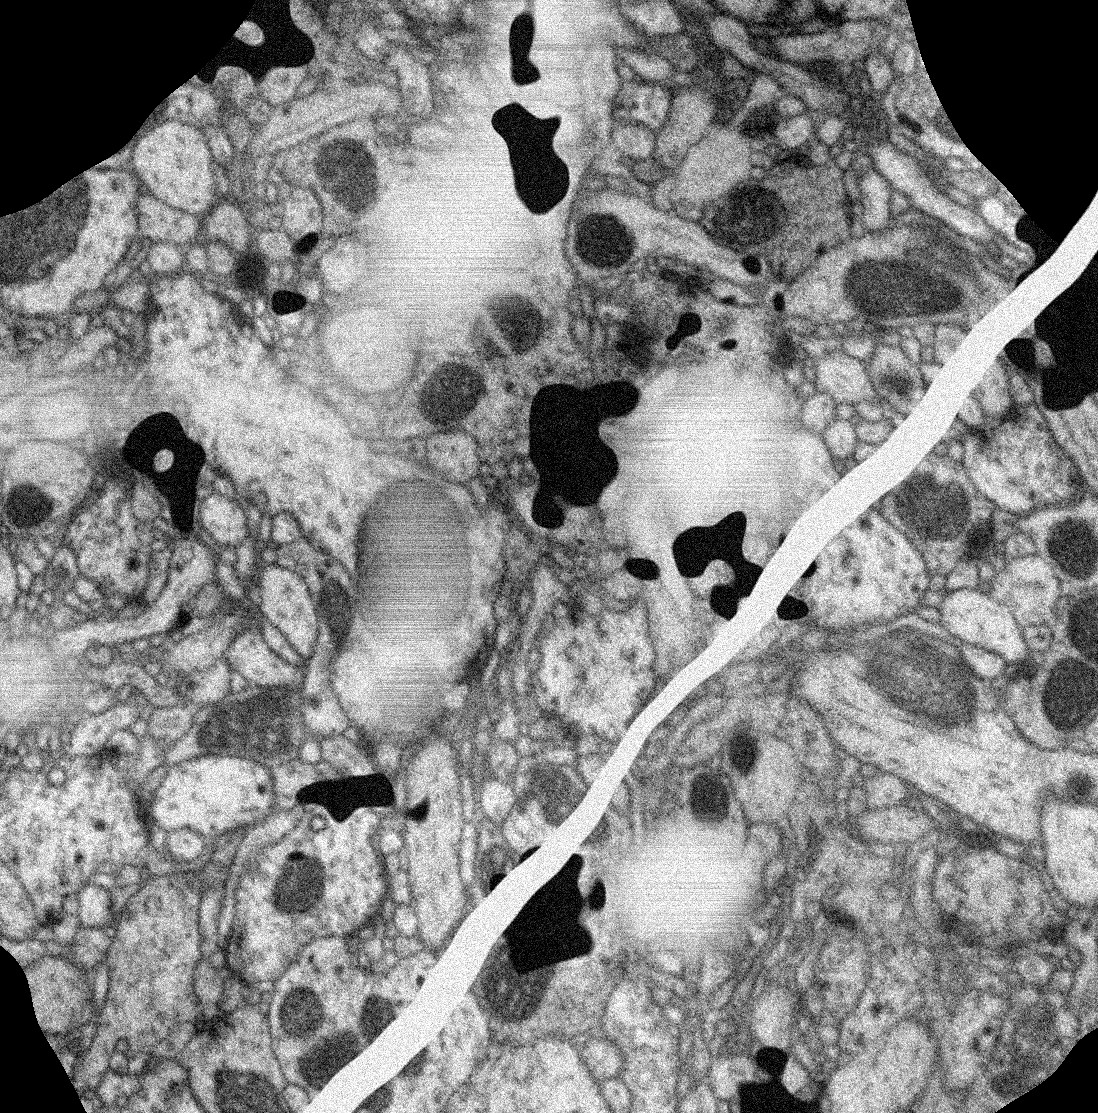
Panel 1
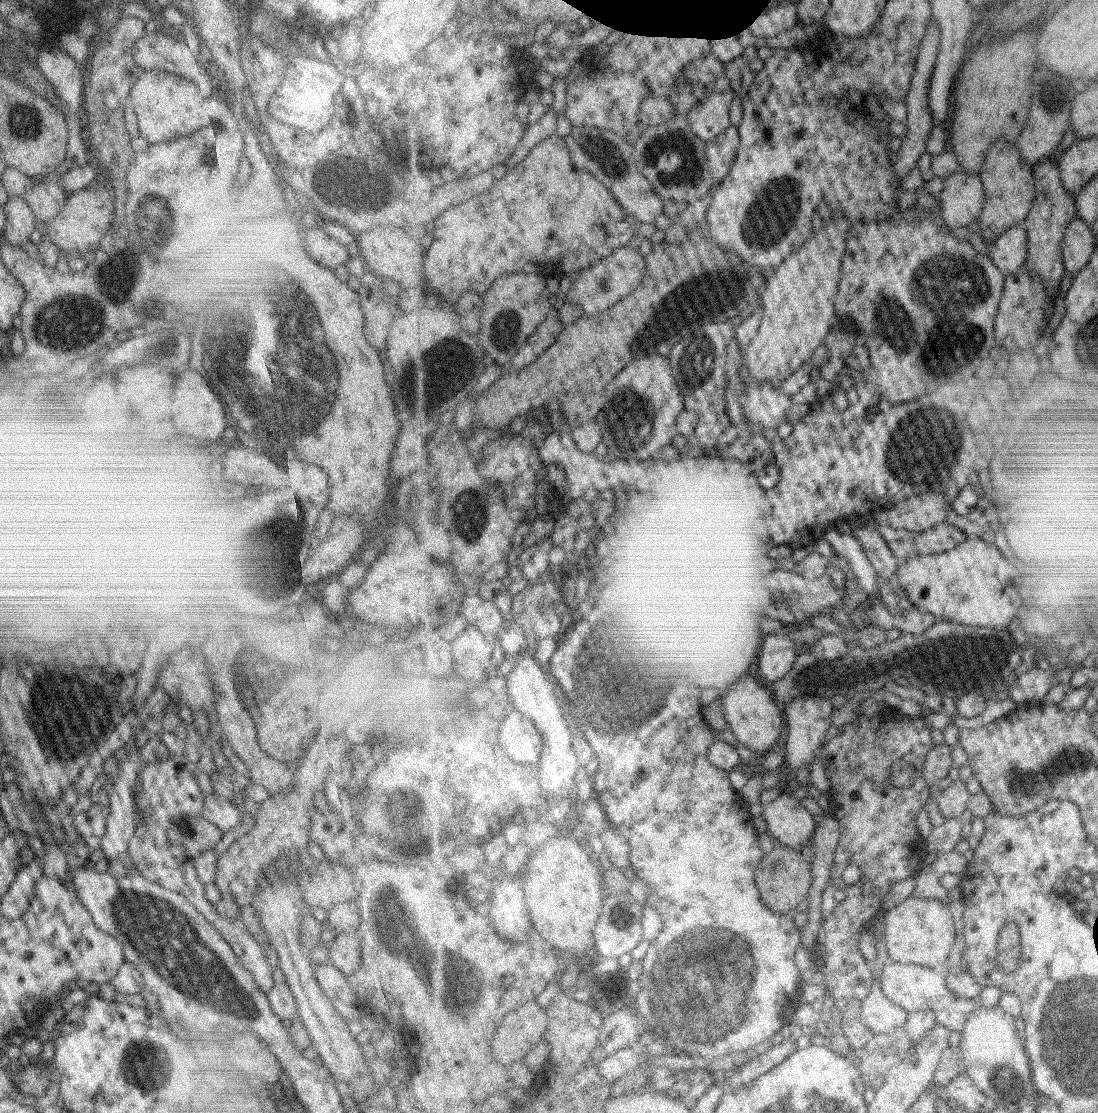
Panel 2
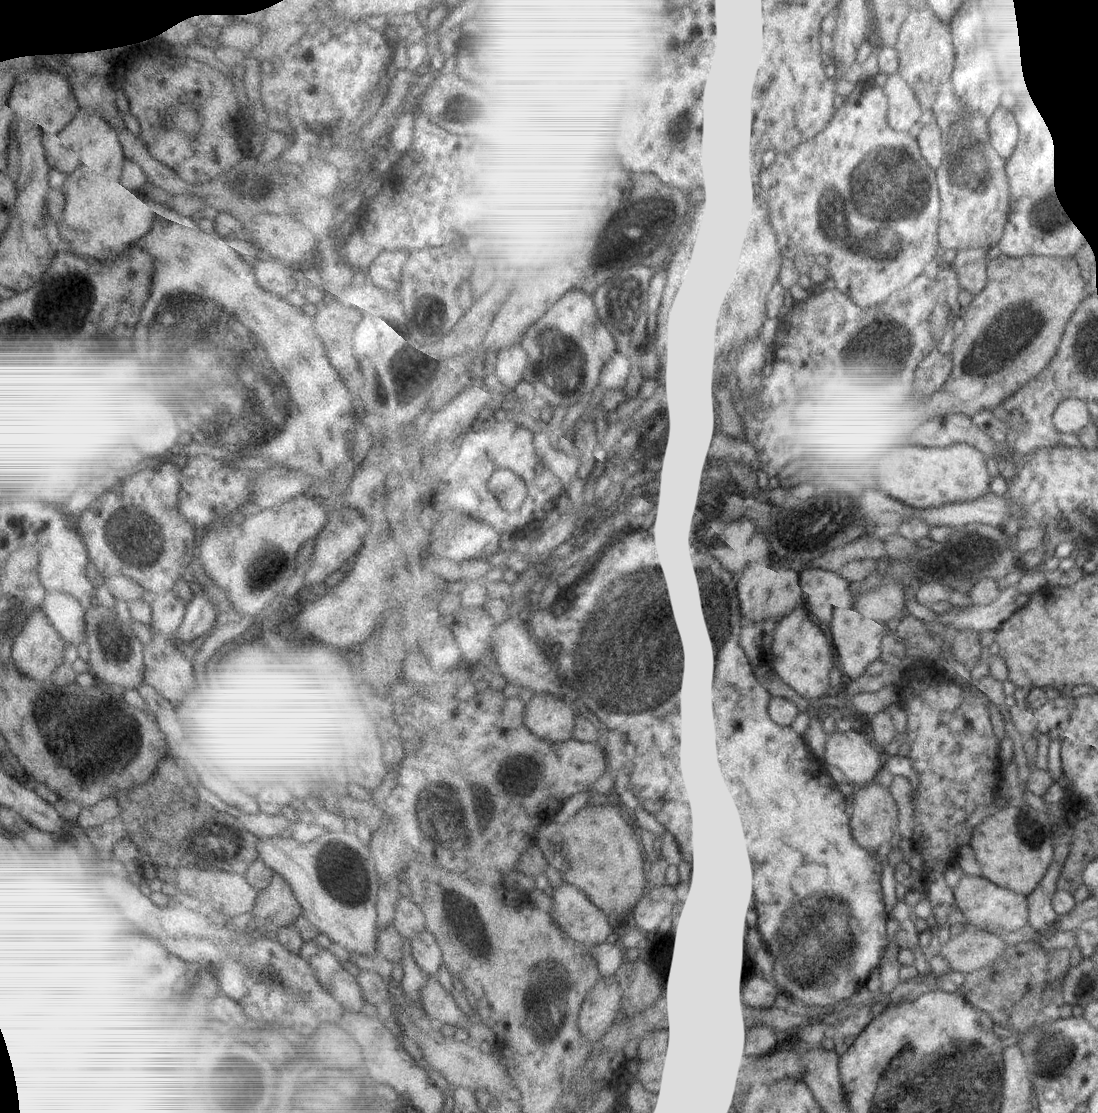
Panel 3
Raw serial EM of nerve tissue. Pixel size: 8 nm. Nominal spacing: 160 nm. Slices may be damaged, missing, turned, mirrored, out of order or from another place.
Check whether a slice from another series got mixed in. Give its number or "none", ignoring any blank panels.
none

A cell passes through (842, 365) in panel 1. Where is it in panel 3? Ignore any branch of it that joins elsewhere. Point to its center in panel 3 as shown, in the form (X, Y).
(169, 673)

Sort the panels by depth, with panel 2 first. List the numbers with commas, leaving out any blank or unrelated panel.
2, 3, 1

